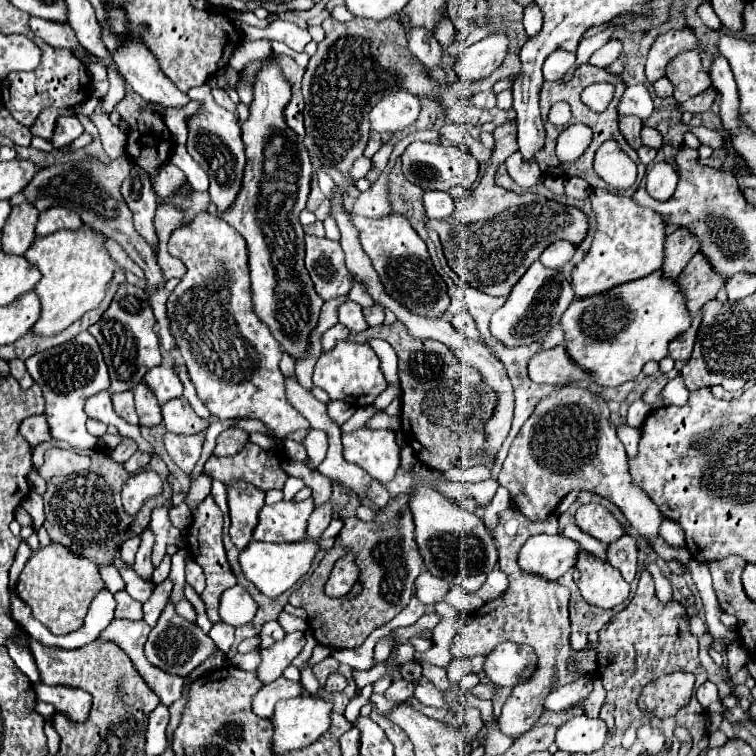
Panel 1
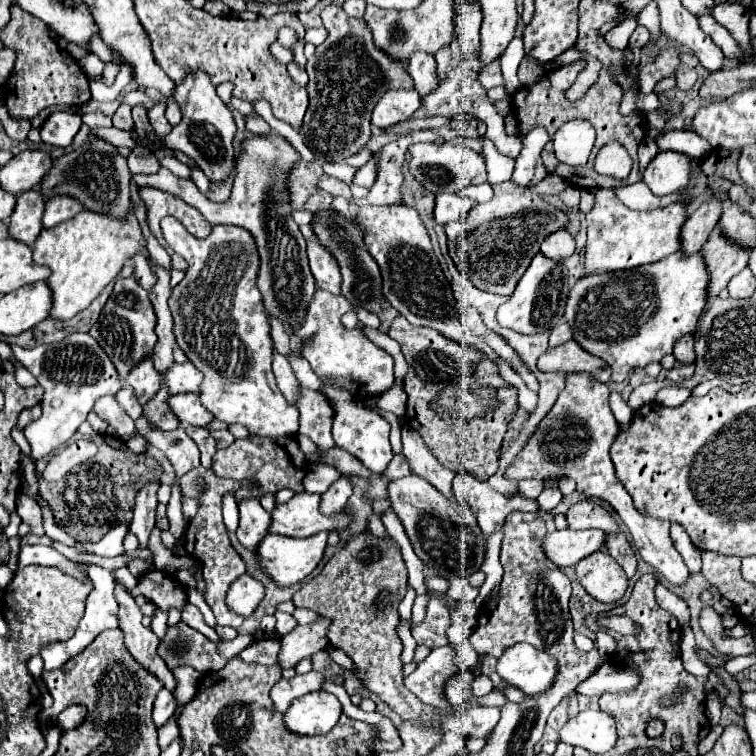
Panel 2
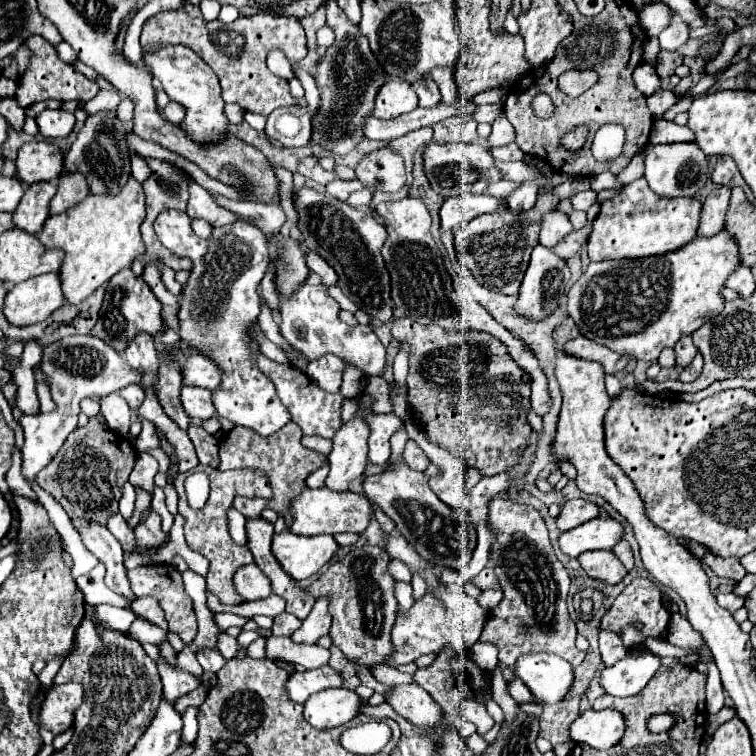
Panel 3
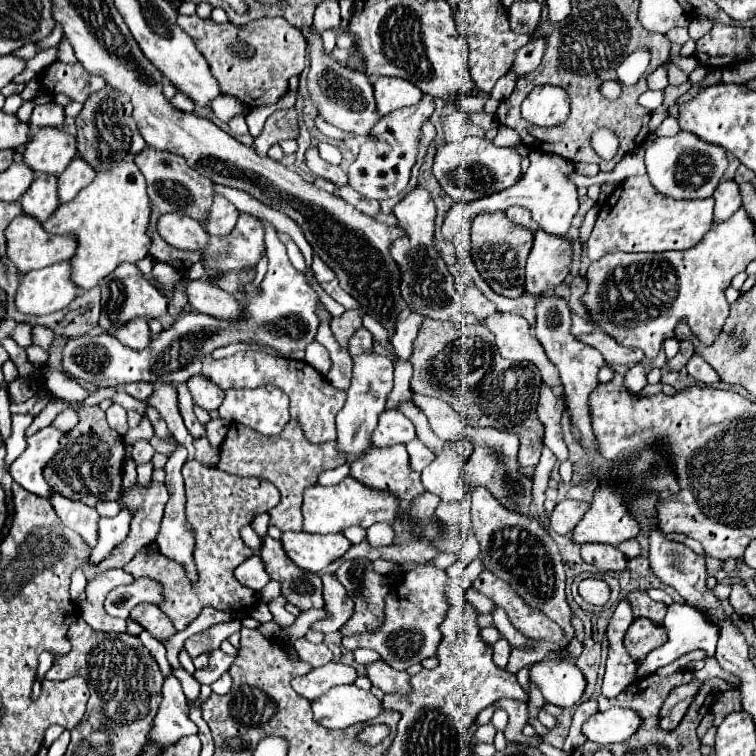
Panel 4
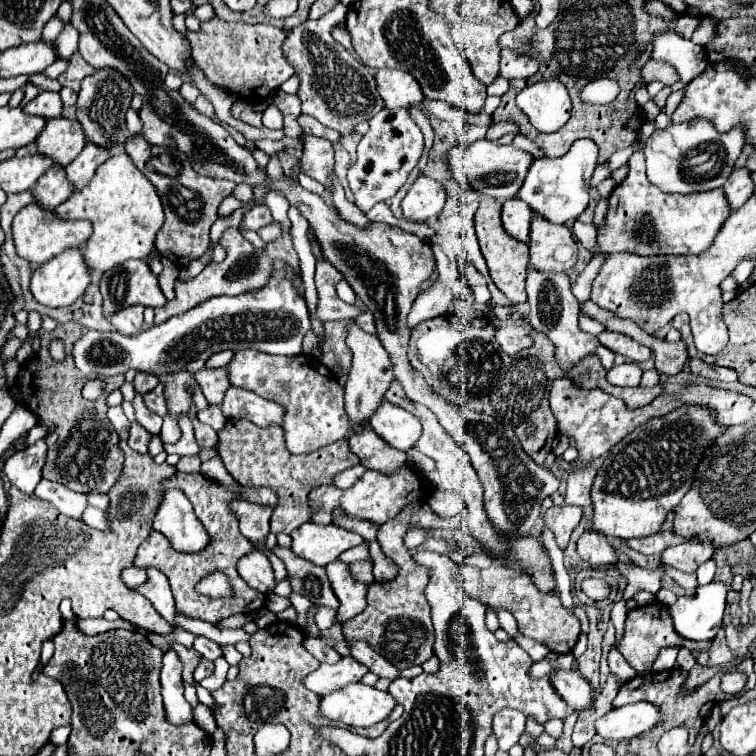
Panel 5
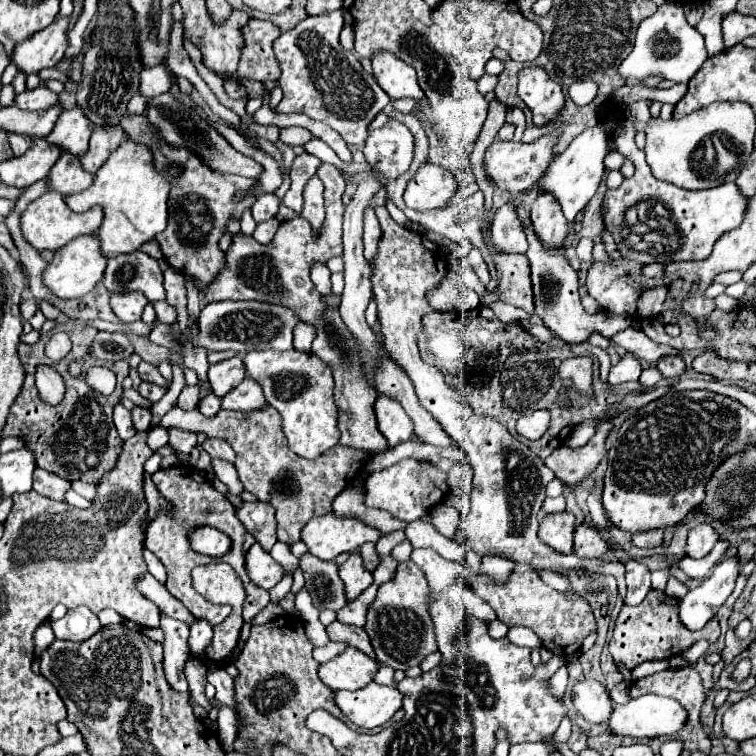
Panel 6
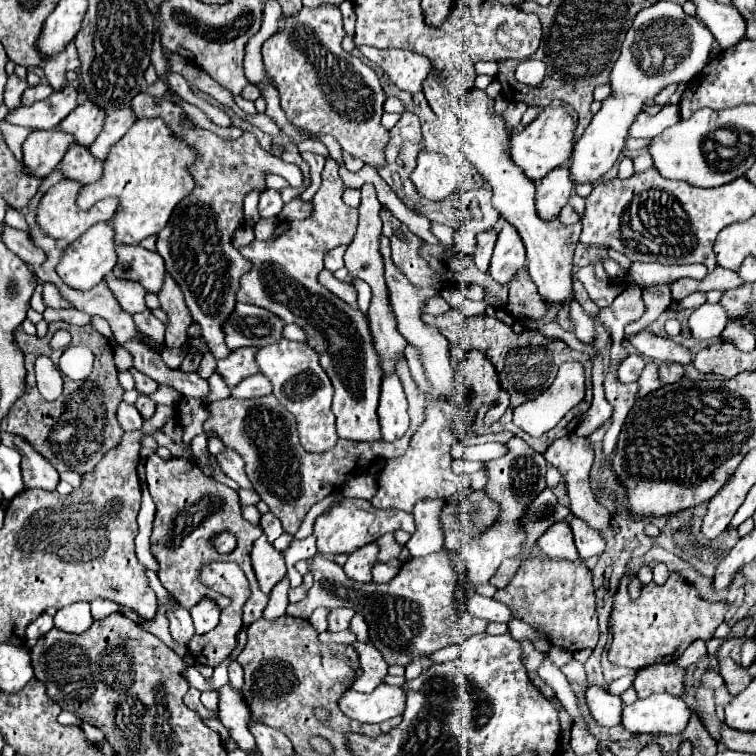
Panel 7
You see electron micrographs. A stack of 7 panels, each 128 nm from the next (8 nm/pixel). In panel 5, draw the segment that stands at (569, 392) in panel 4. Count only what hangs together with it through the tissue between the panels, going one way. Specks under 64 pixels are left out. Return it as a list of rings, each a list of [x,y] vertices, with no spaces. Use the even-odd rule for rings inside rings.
[[[530,266],[528,278],[526,278],[526,292],[528,292],[528,304],[530,304],[528,320],[534,330],[548,334],[548,338],[556,344],[556,360],[558,364],[562,364],[564,370],[574,366],[586,354],[594,354],[598,346],[598,338],[586,334],[578,326],[580,306],[572,294],[572,282],[566,272],[540,272]]]

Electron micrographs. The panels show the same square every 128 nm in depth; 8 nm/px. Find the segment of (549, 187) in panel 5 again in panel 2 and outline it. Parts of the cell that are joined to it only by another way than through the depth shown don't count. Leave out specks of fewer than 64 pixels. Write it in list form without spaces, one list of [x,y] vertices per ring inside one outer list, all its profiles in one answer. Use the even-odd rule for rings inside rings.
[[[440,194],[440,196],[436,196],[434,220],[436,220],[436,224],[446,226],[448,222],[464,218],[474,206],[476,206],[476,202],[470,198],[460,198],[458,194]],[[562,228],[544,238],[540,252],[552,260],[562,260],[562,258],[568,258],[574,252],[574,248],[576,246],[574,246],[572,234],[566,228]]]

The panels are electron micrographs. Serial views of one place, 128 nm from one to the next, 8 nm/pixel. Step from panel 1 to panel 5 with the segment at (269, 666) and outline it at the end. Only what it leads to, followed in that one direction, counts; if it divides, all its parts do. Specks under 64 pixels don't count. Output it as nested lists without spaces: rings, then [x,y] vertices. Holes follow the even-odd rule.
[[[340,560],[330,562],[326,566],[326,572],[332,582],[332,590],[334,590],[336,598],[340,600],[336,622],[344,622],[344,620],[354,618],[356,614],[360,614],[366,608],[368,584],[362,584],[356,578],[352,578],[348,564],[344,564]]]

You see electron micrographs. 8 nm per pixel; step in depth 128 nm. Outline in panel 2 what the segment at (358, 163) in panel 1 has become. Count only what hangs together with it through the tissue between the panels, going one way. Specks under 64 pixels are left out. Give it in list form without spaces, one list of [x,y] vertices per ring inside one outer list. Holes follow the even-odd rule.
[[[326,162],[322,168],[332,178],[338,178],[338,180],[344,180],[344,182],[350,182],[350,178],[352,178],[352,168],[344,162]]]

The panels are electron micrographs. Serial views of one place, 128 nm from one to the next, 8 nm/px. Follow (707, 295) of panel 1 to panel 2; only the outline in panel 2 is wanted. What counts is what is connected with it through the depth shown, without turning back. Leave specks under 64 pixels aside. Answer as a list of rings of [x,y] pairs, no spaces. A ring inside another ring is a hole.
[[[716,226],[708,238],[708,242],[702,248],[704,258],[708,260],[708,270],[712,274],[712,284],[708,296],[718,296],[720,290],[726,288],[732,276],[736,276],[740,270],[748,266],[750,248],[742,248],[728,236],[724,236],[722,228]]]

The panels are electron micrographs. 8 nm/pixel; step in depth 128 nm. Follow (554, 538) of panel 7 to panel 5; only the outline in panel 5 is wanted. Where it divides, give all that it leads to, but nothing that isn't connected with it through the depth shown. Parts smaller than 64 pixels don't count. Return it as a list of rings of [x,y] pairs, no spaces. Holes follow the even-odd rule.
[[[562,504],[562,506],[552,506],[546,510],[544,514],[544,524],[548,530],[552,530],[558,546],[564,550],[568,546],[570,534],[572,530],[578,526],[580,518],[582,518],[582,508],[580,506],[570,506],[570,504]]]

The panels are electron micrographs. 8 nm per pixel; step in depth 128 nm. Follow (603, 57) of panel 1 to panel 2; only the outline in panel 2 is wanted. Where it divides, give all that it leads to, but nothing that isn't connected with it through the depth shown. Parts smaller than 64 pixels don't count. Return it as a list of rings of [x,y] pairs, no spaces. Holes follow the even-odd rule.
[[[626,18],[622,24],[618,24],[616,28],[612,28],[604,40],[612,46],[612,48],[618,48],[618,50],[624,50],[628,46],[628,38],[630,34],[634,32],[634,28],[638,26],[638,18]]]

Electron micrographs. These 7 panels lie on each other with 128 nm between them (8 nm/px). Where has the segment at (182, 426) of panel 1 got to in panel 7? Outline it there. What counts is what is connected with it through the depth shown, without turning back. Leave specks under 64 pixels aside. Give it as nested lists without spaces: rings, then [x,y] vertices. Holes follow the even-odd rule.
[[[236,348],[236,350],[232,350],[232,354],[228,358],[218,360],[216,372],[224,376],[224,380],[230,388],[234,388],[244,378],[260,372],[260,368],[256,364],[256,352],[258,352],[256,348]]]

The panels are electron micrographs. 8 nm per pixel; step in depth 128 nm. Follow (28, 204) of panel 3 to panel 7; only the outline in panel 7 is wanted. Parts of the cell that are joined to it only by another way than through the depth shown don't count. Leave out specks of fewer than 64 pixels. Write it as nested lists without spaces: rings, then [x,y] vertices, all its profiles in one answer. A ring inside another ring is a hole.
[[[72,144],[60,162],[60,170],[66,178],[78,180],[80,184],[92,184],[102,176],[104,162],[94,158],[88,146]]]

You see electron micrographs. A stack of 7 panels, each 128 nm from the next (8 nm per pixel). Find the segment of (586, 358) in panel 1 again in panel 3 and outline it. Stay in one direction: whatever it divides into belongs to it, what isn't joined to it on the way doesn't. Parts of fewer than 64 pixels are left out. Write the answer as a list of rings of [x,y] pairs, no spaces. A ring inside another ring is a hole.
[[[726,228],[710,238],[698,236],[684,248],[662,256],[590,262],[568,292],[568,314],[574,318],[582,336],[588,336],[590,340],[596,340],[598,344],[604,344],[620,354],[632,354],[636,360],[656,362],[664,348],[674,346],[682,336],[692,334],[704,322],[710,322],[722,314],[722,290],[726,288],[726,278],[736,268],[740,268],[740,250]]]

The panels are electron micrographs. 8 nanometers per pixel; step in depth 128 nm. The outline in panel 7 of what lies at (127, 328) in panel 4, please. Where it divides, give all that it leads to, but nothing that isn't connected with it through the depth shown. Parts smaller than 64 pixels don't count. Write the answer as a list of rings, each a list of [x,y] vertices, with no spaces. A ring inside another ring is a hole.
[[[108,274],[106,276],[106,282],[110,286],[110,290],[114,292],[116,300],[120,302],[120,306],[130,312],[130,314],[136,314],[136,312],[144,312],[146,310],[146,304],[144,304],[144,294],[146,290],[136,284],[134,280],[124,280],[124,278],[116,278],[114,274]]]

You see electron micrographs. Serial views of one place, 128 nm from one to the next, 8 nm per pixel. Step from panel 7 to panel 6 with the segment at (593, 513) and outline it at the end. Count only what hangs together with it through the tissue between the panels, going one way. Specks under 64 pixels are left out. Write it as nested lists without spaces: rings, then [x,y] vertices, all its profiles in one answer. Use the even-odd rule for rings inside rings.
[[[602,422],[598,426],[598,432],[588,440],[586,446],[582,448],[570,448],[566,444],[558,446],[546,460],[544,464],[560,478],[564,484],[574,486],[580,484],[590,476],[590,472],[596,470],[604,456],[604,440],[610,430],[610,422]]]

